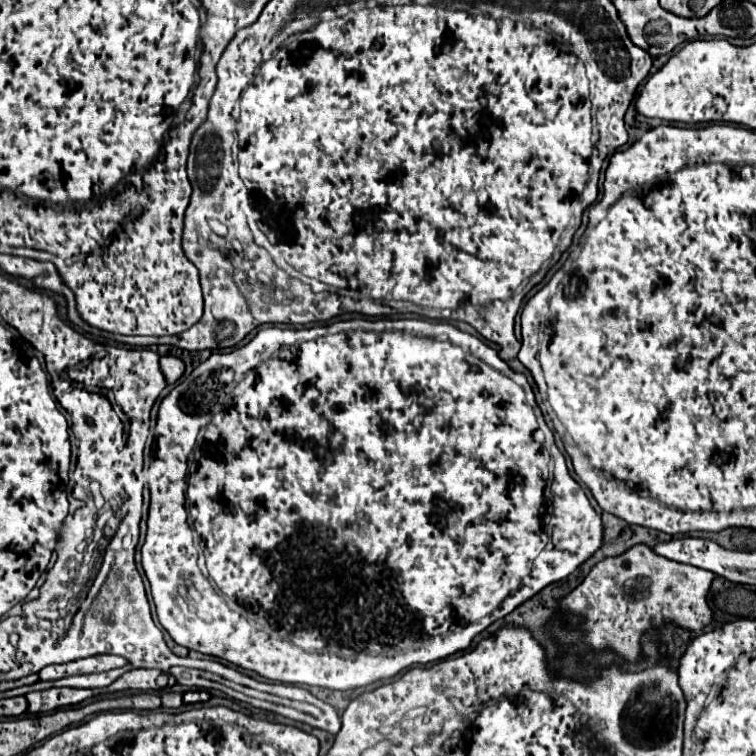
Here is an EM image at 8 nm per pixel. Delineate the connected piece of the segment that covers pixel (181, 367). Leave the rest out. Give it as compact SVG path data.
M161 357L161 369L169 385L173 385L185 371L185 363L179 357Z

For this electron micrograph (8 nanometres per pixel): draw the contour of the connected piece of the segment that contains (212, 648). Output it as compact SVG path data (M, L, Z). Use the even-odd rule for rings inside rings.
M351 319L311 328L267 326L247 345L231 353L211 355L193 369L187 379L177 383L177 387L161 401L155 427L157 449L147 473L151 505L147 537L141 547L141 565L151 585L157 619L177 645L225 659L269 679L269 683L255 681L253 677L211 659L183 659L183 665L197 667L197 677L229 687L251 699L291 707L315 719L327 719L327 723L337 725L338 733L341 715L335 707L327 705L327 691L345 691L353 700L361 692L352 691L355 687L395 677L411 665L435 663L467 649L471 639L483 629L509 615L517 605L537 595L543 587L565 579L581 563L593 557L603 545L601 515L591 507L581 485L567 473L565 457L555 447L553 432L544 420L528 381L521 386L513 380L514 374L496 350L483 340L459 331L451 323L431 323L423 319L381 319L371 323ZM327 449L335 449L331 459L325 453ZM246 611L253 611L257 617L247 621L241 617Z

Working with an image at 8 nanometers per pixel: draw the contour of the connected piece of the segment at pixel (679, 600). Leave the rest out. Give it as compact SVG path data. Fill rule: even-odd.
M635 545L619 557L607 557L597 563L587 579L561 601L565 611L577 611L587 617L583 625L585 631L567 631L559 623L553 623L551 629L567 645L581 639L591 649L599 651L609 647L635 663L639 659L639 639L647 629L653 629L663 621L675 621L685 629L699 631L711 621L711 611L707 607L711 581L713 575L709 571L659 557L647 545Z

